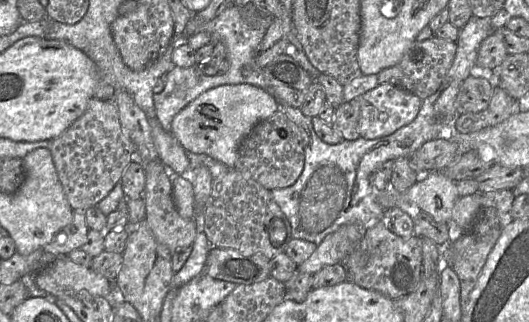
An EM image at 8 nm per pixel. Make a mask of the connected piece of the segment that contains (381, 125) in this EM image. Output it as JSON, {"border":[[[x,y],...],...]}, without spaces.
{"border":[[[389,83],[378,84],[375,88],[357,97],[360,104],[358,132],[365,139],[388,136],[411,123],[417,116],[422,99],[415,94]]]}

